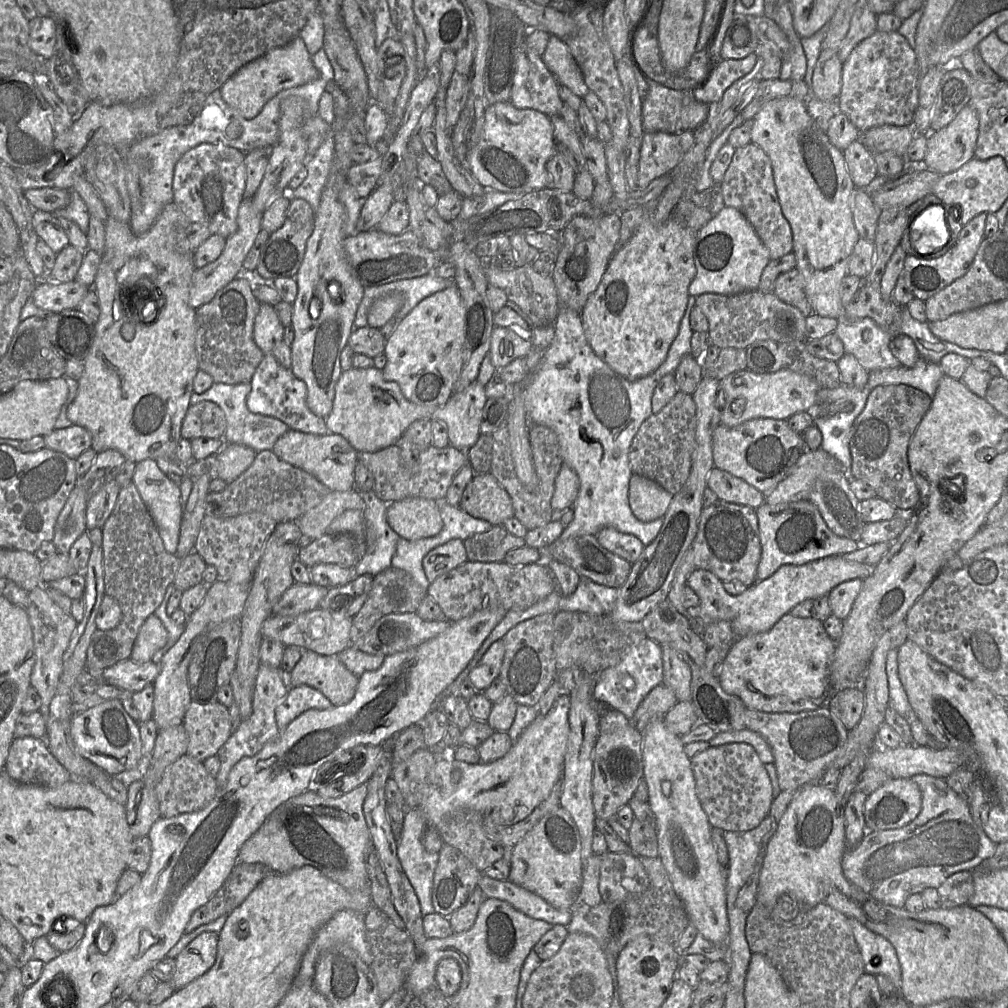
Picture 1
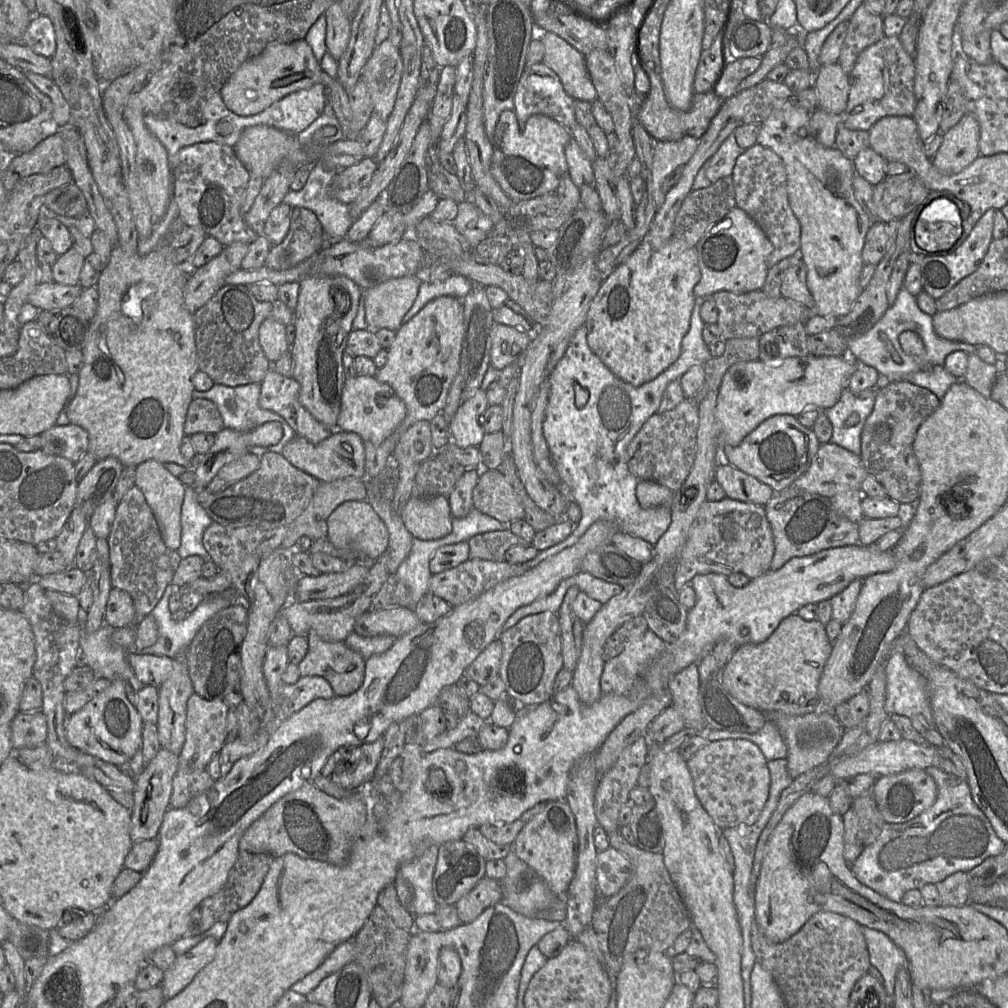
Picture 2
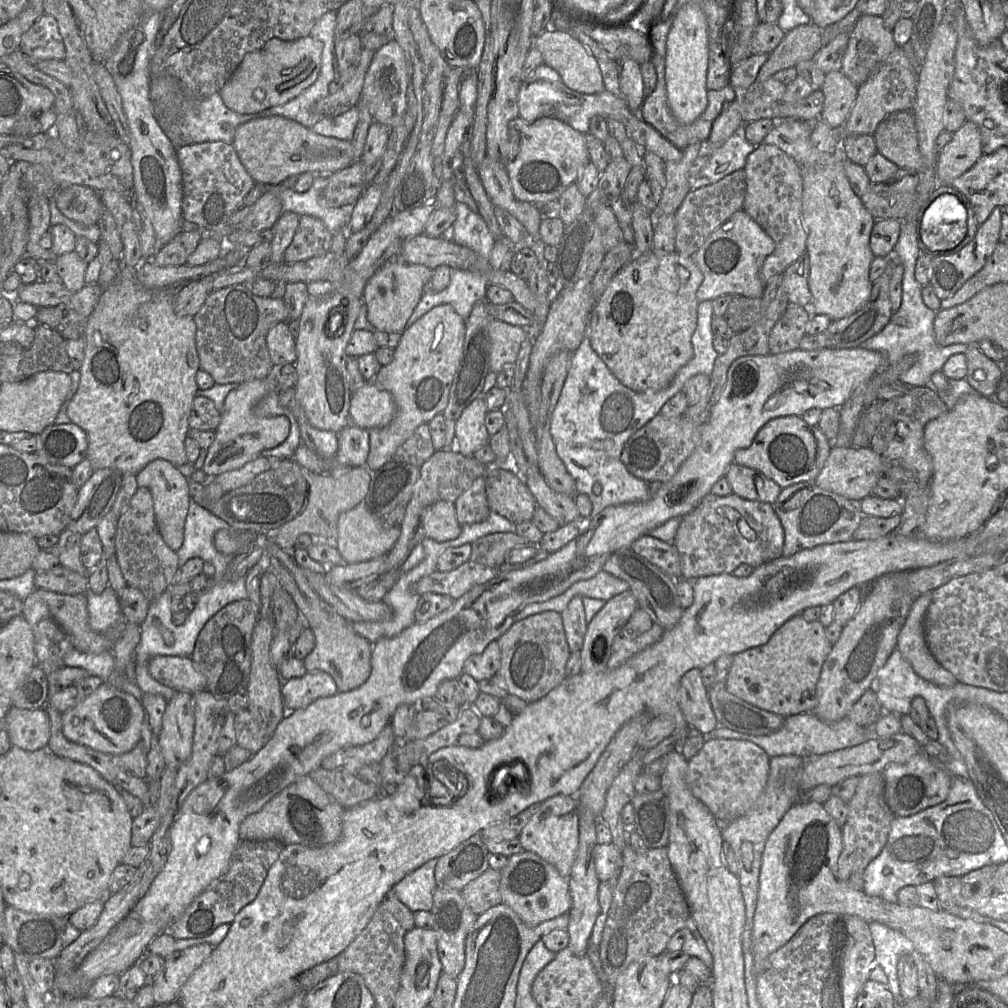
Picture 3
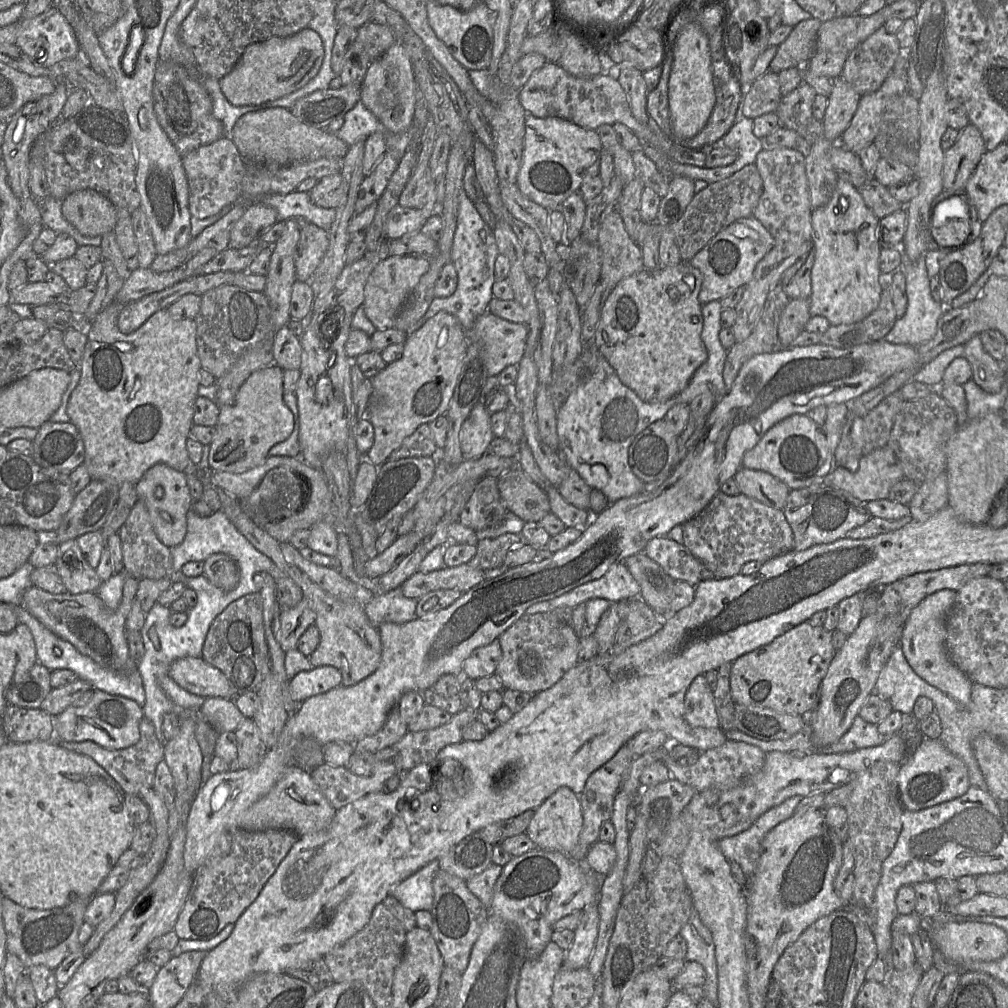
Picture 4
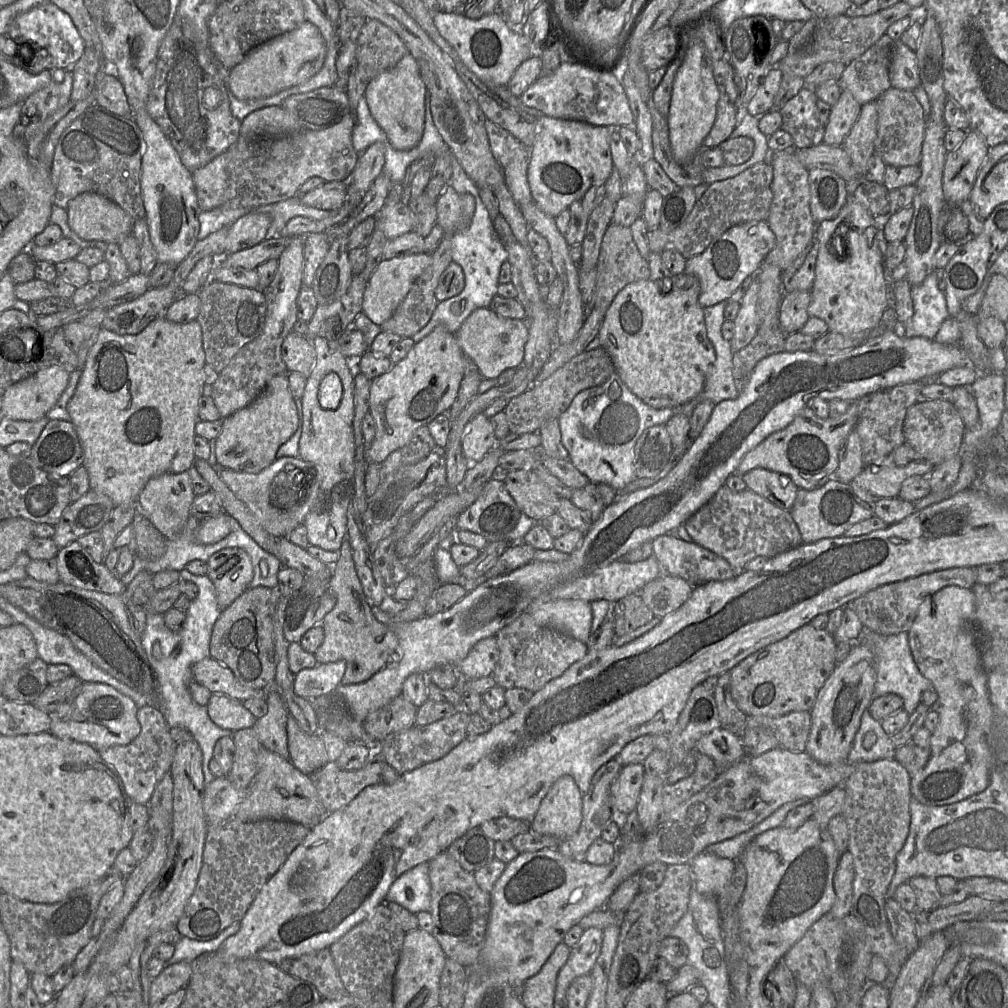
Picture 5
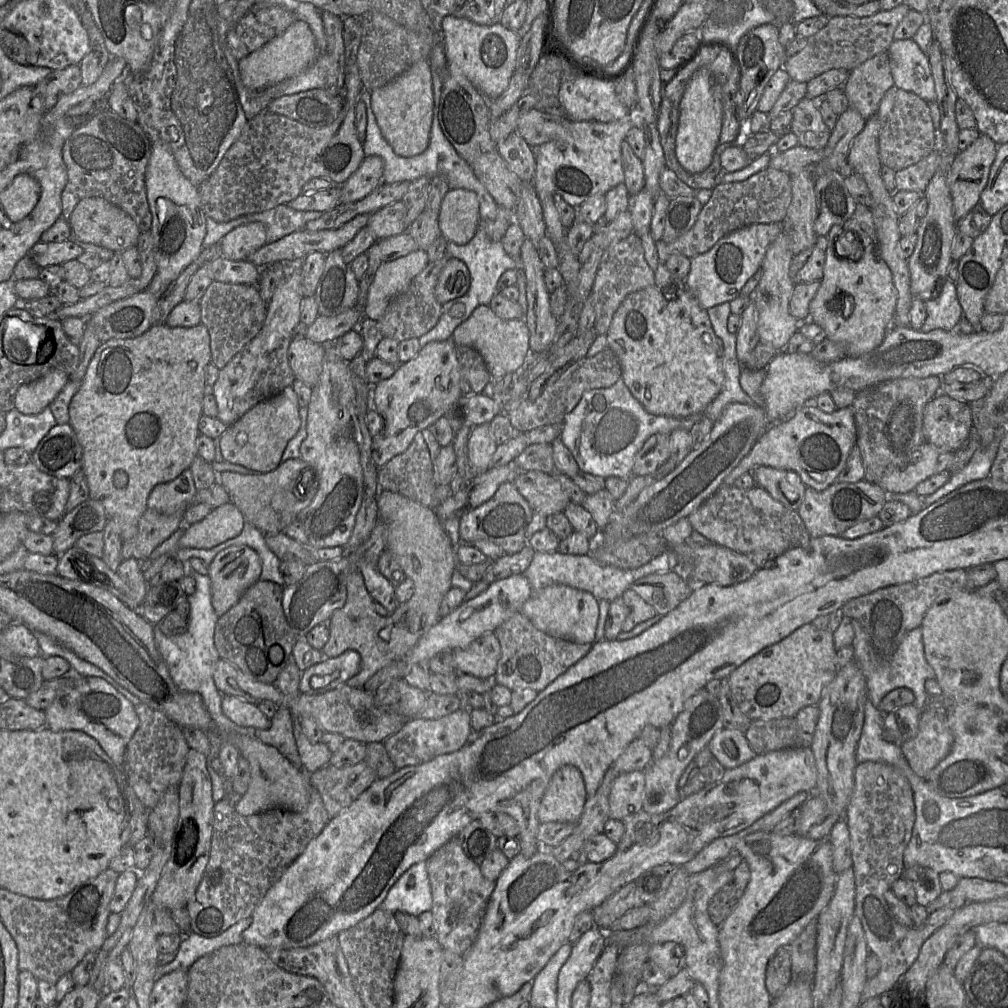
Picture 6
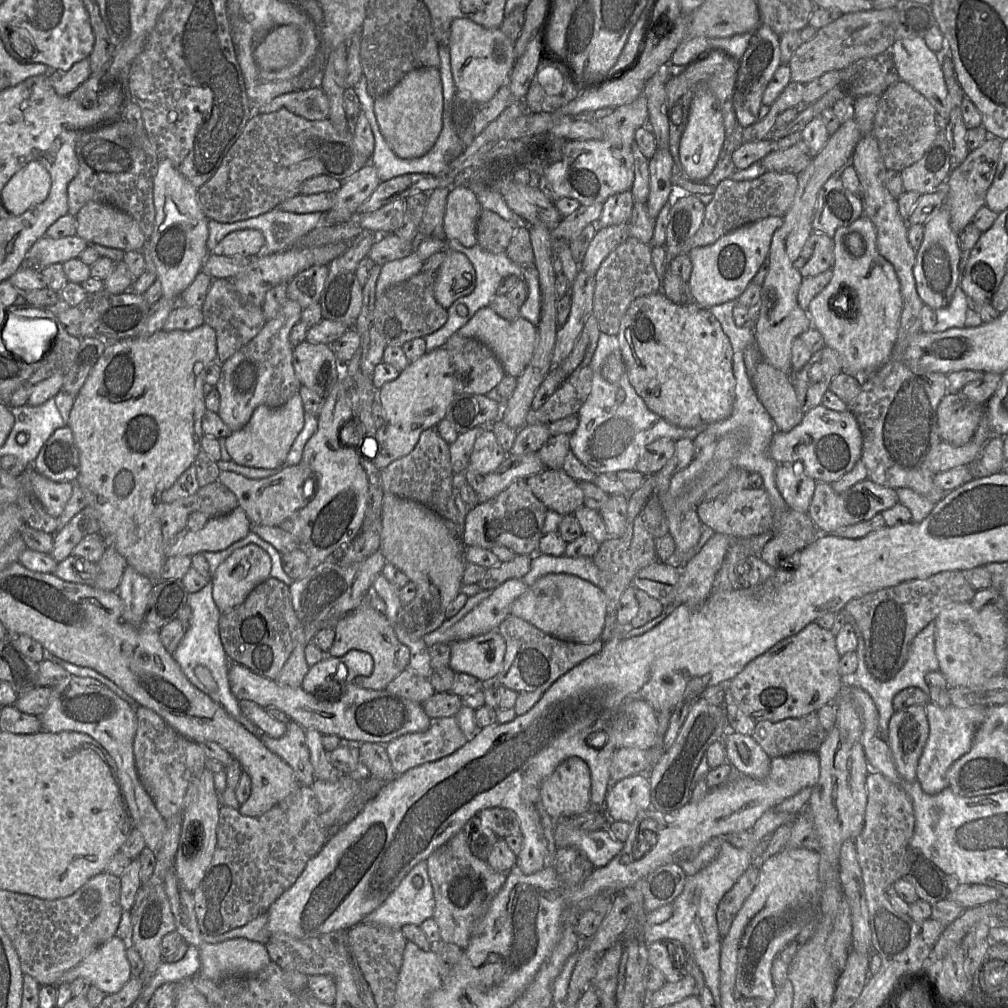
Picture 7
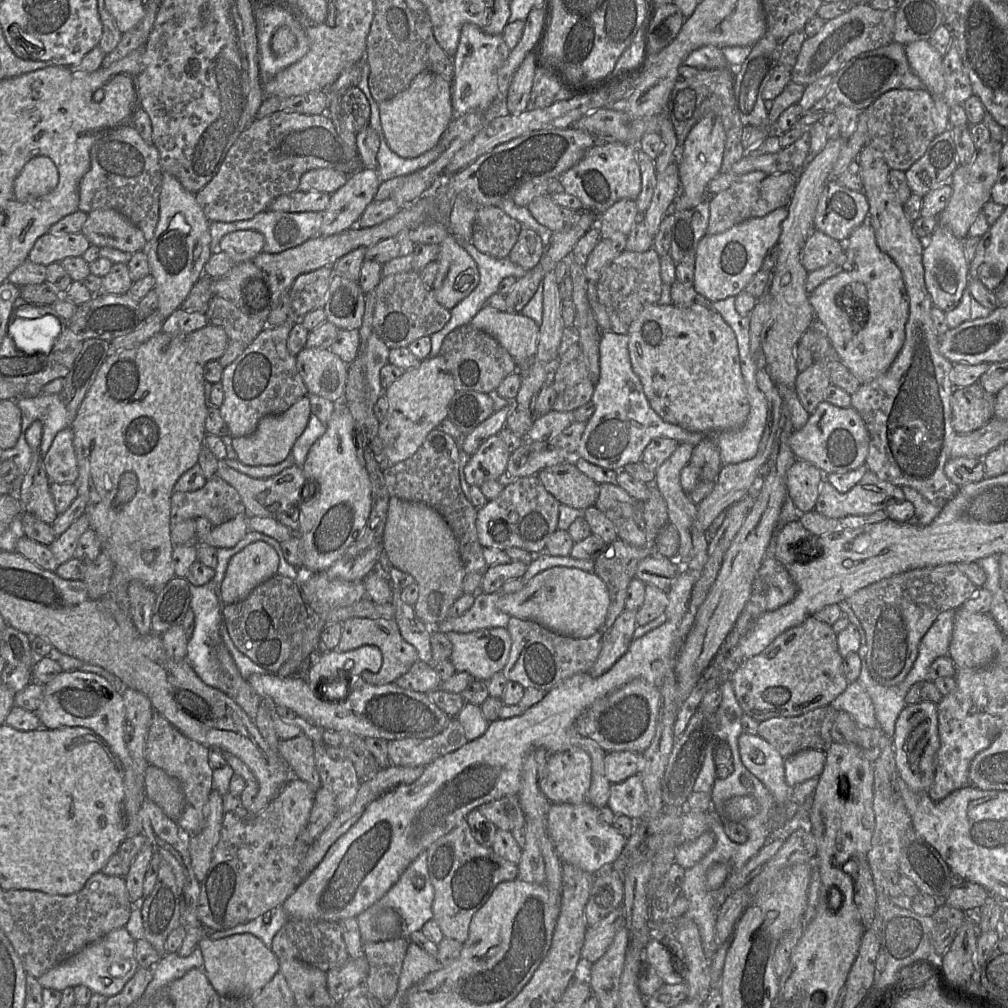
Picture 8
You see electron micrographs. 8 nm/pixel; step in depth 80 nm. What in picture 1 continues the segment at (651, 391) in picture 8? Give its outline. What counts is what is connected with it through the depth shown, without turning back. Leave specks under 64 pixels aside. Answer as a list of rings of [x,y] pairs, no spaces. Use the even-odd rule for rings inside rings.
[[[653,217],[649,220],[643,221],[629,241],[622,247],[615,250],[597,289],[587,298],[584,307],[580,312],[585,338],[594,353],[609,364],[611,368],[620,376],[623,376],[631,381],[635,381],[653,373],[665,360],[669,348],[678,334],[679,326],[686,312],[688,298],[690,295],[688,288],[696,275],[694,245],[697,233],[697,231],[685,225],[679,224],[672,217],[663,224],[655,224]]]

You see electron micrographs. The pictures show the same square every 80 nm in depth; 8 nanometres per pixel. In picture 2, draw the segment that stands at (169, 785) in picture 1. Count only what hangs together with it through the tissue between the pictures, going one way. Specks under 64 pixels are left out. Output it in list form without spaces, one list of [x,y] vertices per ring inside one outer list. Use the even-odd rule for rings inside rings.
[[[178,769],[173,777],[169,808],[185,807],[193,798],[208,790],[214,782],[206,770],[183,772]]]

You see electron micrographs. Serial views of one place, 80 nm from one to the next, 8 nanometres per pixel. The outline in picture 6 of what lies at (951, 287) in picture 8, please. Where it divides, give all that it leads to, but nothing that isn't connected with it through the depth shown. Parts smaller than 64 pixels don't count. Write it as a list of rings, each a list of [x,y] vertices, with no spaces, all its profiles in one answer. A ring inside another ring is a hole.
[[[939,168],[922,193],[928,207],[926,215],[916,229],[917,243],[907,259],[910,273],[910,288],[914,298],[928,301],[939,296],[947,279],[951,260],[952,242],[958,233],[953,215],[953,204],[946,181],[946,168]]]

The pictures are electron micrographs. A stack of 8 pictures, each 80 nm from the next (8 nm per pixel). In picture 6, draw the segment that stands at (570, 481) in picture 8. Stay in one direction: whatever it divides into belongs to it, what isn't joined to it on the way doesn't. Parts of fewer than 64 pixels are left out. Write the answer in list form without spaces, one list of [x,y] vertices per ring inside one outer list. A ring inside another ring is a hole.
[[[542,471],[521,472],[513,481],[534,513],[548,516],[563,512],[571,502],[561,483]]]

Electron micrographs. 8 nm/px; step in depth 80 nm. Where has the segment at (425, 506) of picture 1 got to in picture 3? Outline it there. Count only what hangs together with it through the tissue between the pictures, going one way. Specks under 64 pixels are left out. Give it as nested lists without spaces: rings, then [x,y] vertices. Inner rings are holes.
[[[438,501],[426,507],[421,513],[420,524],[424,537],[437,542],[453,540],[461,533],[454,503],[449,501]]]

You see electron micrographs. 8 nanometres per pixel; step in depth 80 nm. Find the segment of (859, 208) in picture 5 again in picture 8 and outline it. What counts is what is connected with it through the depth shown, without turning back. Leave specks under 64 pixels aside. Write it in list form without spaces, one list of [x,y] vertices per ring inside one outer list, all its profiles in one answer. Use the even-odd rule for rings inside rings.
[[[868,220],[841,243],[847,256],[843,271],[820,284],[807,299],[814,320],[824,326],[837,359],[864,384],[886,372],[900,352],[909,297],[899,267],[879,249]]]

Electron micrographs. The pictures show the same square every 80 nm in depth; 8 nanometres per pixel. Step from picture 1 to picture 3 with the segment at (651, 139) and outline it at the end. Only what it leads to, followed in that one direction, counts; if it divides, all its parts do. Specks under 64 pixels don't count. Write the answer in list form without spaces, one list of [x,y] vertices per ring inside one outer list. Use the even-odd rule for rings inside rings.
[[[691,144],[682,149],[683,157],[680,161],[664,161],[666,185],[663,187],[660,201],[650,213],[651,221],[668,214],[675,214],[681,206],[691,186],[697,178],[691,178],[689,168],[698,156],[700,144]]]

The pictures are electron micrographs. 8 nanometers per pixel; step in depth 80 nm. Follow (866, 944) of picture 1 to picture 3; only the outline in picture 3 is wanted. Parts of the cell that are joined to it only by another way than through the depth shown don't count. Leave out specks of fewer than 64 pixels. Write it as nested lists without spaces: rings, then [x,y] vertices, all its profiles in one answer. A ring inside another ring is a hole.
[[[878,922],[868,924],[875,949],[875,962],[883,968],[888,979],[887,986],[895,1000],[902,999],[897,977],[897,963],[902,955],[911,955],[915,947],[912,941],[898,930]]]

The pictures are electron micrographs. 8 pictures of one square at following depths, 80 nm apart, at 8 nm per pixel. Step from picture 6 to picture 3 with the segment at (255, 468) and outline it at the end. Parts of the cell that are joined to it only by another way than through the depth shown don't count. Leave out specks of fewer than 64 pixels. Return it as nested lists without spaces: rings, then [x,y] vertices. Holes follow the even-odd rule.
[[[276,374],[241,383],[227,395],[220,424],[215,430],[215,440],[208,448],[201,468],[206,475],[214,478],[221,473],[239,469],[259,457],[262,451],[275,448],[286,440],[290,431],[290,420],[286,416],[264,418],[255,414],[257,404],[274,390],[277,390]]]

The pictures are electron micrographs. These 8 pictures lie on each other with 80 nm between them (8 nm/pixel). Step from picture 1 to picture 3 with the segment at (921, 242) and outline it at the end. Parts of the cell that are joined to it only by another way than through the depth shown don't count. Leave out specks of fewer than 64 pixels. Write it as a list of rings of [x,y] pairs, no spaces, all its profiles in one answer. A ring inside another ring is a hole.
[[[955,195],[935,198],[920,218],[918,238],[930,250],[955,248],[967,234],[967,211]]]

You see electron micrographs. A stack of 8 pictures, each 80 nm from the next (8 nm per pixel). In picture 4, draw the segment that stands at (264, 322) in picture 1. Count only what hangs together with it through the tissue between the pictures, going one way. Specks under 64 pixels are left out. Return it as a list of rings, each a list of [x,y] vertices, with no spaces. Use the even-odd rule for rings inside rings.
[[[284,326],[273,335],[272,352],[274,364],[283,370],[299,370],[302,358],[300,338]]]

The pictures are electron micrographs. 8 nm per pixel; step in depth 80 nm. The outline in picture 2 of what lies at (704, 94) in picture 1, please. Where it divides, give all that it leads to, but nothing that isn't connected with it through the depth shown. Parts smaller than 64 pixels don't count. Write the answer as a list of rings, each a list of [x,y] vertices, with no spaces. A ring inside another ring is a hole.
[[[744,57],[726,63],[712,91],[724,100],[734,96],[740,83],[759,68],[762,57]]]

